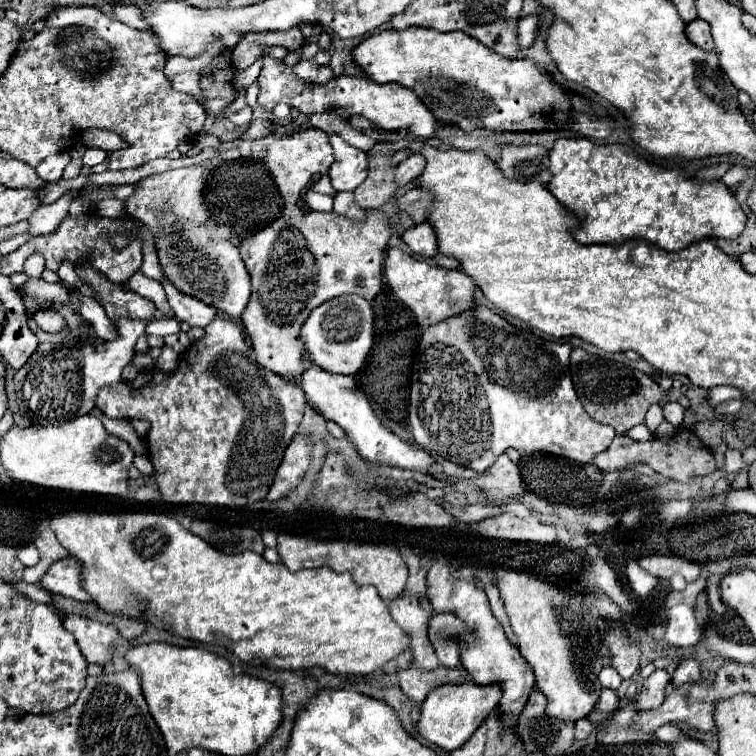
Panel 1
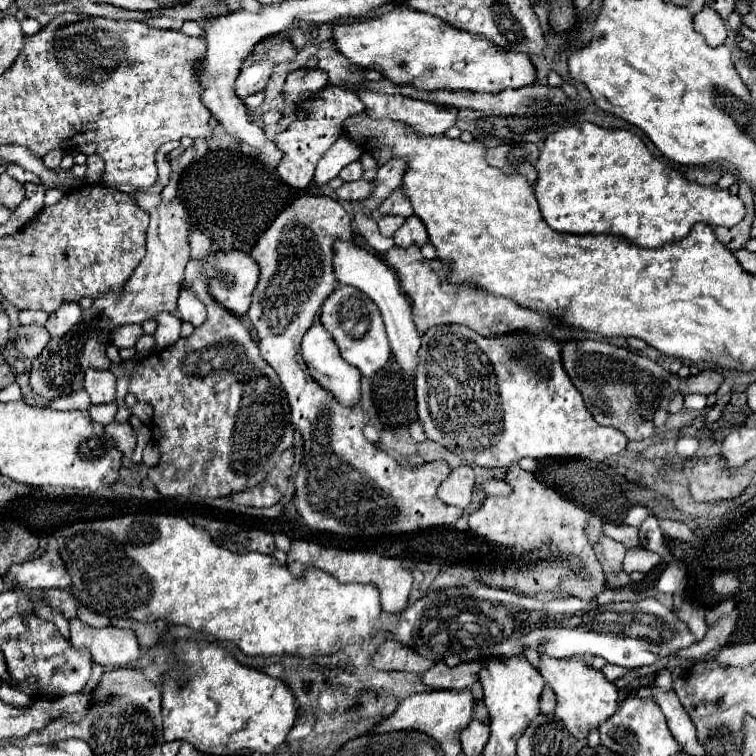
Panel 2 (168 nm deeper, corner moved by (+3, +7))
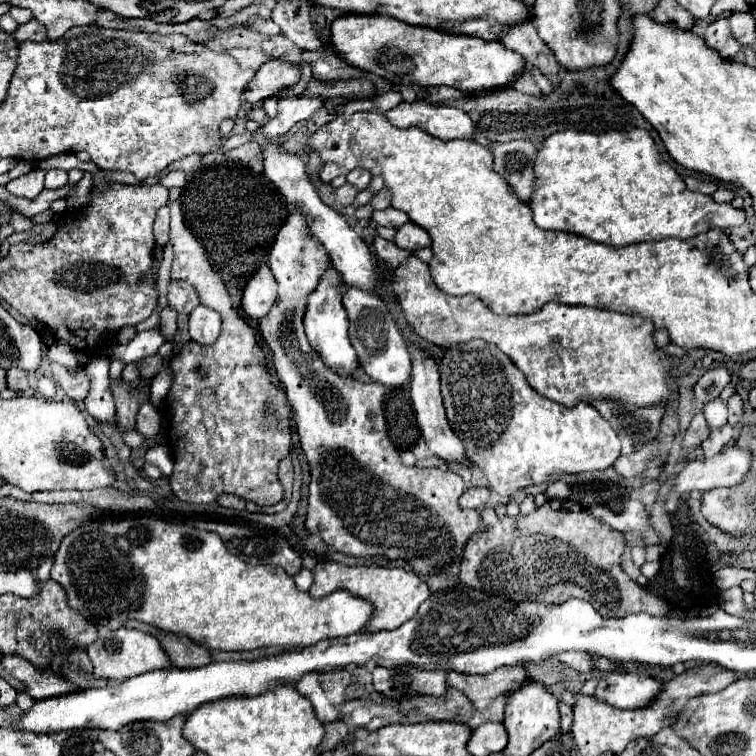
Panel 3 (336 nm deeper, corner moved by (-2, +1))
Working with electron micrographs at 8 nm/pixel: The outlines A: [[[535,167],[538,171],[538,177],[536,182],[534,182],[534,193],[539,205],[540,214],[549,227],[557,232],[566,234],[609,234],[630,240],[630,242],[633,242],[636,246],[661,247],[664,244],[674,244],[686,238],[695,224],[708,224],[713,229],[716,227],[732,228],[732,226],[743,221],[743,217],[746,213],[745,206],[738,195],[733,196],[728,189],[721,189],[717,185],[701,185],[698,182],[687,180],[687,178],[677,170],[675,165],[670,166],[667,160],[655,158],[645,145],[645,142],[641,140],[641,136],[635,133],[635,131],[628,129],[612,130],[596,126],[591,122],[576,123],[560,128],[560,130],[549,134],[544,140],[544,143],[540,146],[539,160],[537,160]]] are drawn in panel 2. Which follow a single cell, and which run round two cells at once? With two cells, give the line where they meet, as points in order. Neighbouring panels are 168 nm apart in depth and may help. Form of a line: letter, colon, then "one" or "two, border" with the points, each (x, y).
A: one

